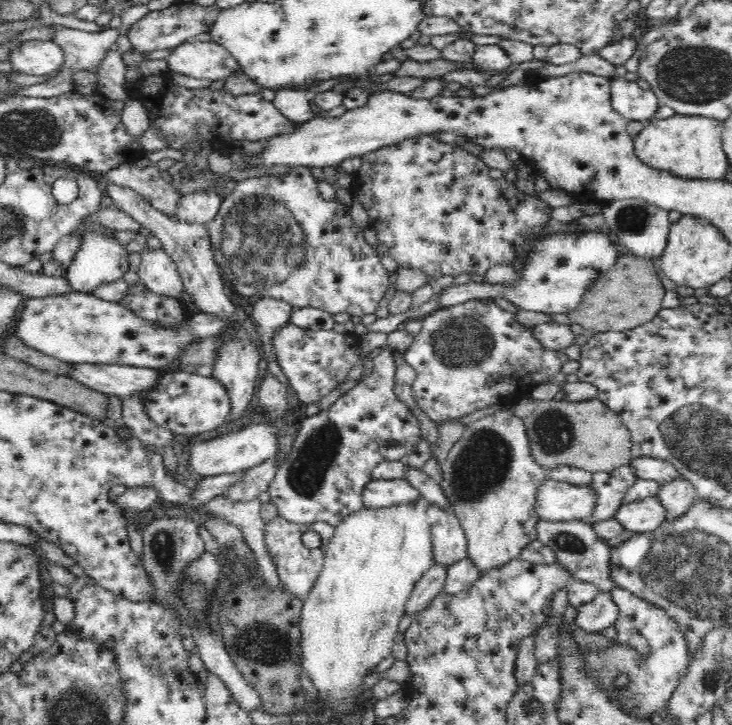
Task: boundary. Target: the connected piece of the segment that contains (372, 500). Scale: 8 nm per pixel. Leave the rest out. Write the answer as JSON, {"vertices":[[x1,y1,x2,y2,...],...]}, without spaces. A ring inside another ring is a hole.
{"vertices":[[407,479,372,480,364,488,362,502,367,508,378,510,378,508,394,506,394,504,414,504,420,497,421,492]]}

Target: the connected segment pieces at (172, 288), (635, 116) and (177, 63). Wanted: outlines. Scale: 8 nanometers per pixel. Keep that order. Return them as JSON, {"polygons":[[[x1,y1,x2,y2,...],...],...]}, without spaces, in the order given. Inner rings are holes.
{"polygons":[[[163,249,146,250,140,257,138,275,141,283,160,296,181,300,180,296,185,291,184,283,172,257]],[[610,78,612,107,624,119,648,122,660,108,658,96,651,89,644,90,636,82,624,78]],[[190,39,180,46,176,46,167,57,167,64,169,64,170,72,184,74,184,76,192,77,198,80,207,80,211,83,219,80,226,81,232,77,236,72,241,72,241,66,238,61,232,57,230,52,222,45,210,41,198,41]]]}

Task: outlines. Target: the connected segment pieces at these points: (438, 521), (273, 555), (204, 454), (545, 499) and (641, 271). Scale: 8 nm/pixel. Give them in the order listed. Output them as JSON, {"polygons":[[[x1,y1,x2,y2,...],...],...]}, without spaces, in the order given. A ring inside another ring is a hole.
{"polygons":[[[433,503,427,514,434,561,449,568,467,558,467,538,455,514]],[[280,514,265,524,264,542,266,551,268,551,272,563,275,565,279,577,279,585,284,587,288,593,292,593,292,596,304,601,312,591,313,585,322,571,325,553,335,530,335,526,322,521,313,522,312,524,292,523,284,519],[308,530,314,530,320,535,321,545,319,548,308,550,302,544,300,537]],[[274,421,265,424,252,423,237,432,227,433,213,439,202,441,194,448,190,447,188,456,191,476,203,478,216,476,217,474,230,474,233,472,248,470,268,458,273,458,278,452,278,437,276,437,276,425]],[[546,478,536,491,535,512,548,521,583,521,597,505,590,484,570,484]],[[634,254,618,256,616,264,590,284,576,310,567,313,570,322,594,332,622,332,646,324,660,312,666,291,655,268,653,259]]]}

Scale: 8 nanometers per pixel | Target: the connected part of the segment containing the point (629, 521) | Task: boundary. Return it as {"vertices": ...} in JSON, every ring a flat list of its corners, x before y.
{"vertices":[[649,496,644,500,622,504,615,518,622,523,625,530,638,534,660,528,660,524,666,521,666,511,657,496]]}

